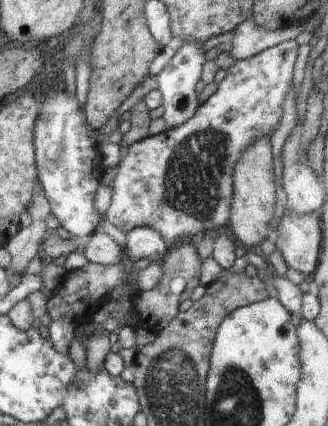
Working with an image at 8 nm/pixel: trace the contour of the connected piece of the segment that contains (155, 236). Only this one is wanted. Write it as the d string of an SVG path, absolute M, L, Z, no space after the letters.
M138 227L126 233L126 254L134 263L137 260L149 260L160 263L168 252L167 244L159 232L150 227Z

